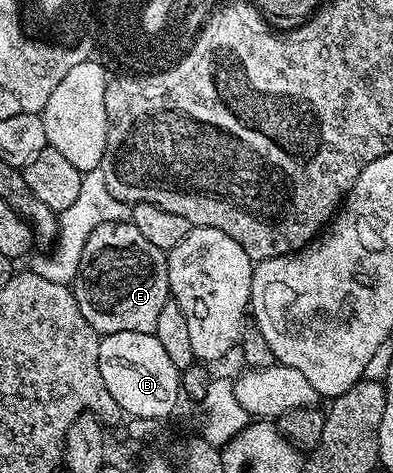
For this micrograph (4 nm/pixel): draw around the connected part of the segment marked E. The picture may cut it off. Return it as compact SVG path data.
M103 222L91 230L91 236L83 246L77 277L71 285L73 297L79 302L83 318L87 318L101 336L119 334L123 330L153 333L163 306L171 299L168 265L166 249L147 242L132 222Z

